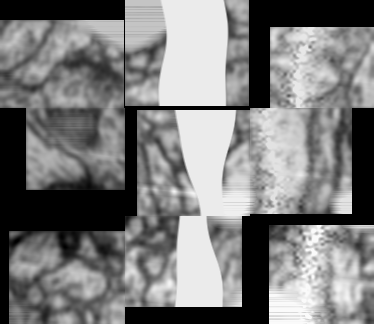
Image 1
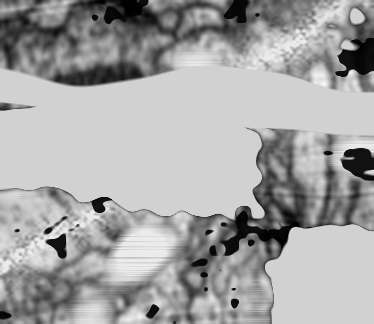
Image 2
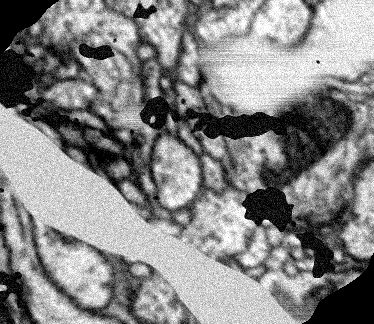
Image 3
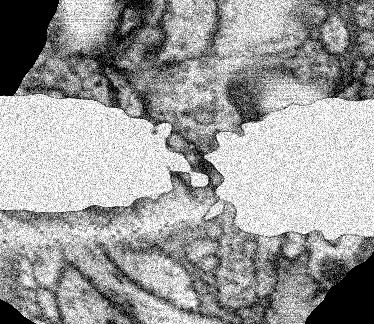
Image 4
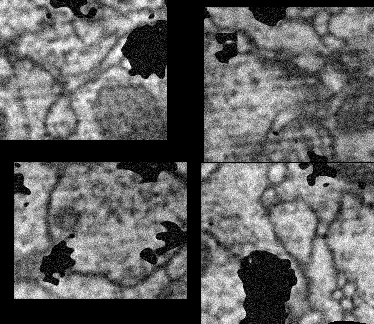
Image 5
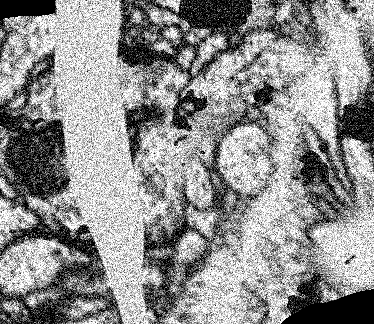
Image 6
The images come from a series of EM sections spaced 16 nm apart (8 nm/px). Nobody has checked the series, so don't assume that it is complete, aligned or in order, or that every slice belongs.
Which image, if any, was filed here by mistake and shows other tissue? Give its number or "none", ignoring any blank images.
5

